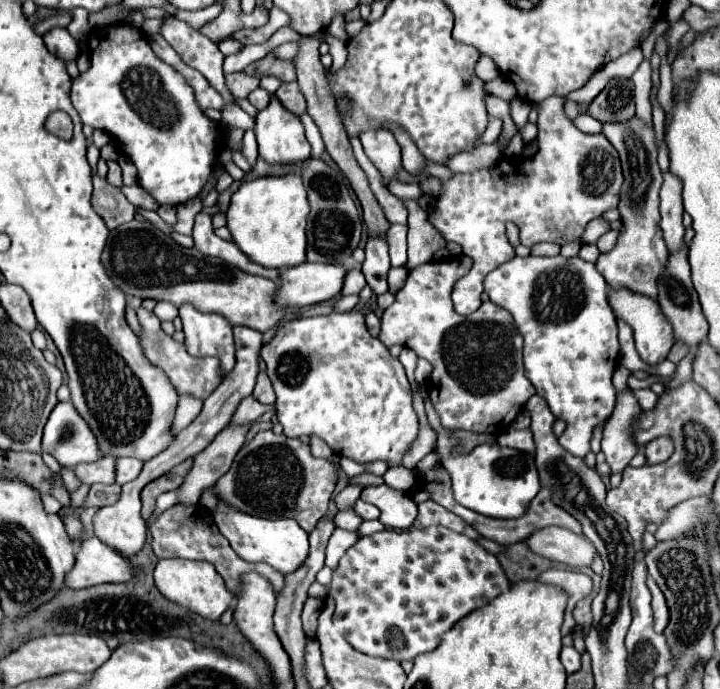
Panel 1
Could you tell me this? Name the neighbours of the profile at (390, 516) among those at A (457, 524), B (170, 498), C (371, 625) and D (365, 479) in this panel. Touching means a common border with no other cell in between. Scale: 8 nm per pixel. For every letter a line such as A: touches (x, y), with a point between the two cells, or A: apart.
A: touches (416, 515)
B: apart
C: touches (398, 529)
D: touches (374, 485)

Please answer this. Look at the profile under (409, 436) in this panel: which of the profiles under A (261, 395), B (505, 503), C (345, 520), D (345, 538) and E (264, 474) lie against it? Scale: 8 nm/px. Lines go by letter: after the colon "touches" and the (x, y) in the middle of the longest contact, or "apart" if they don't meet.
A: touches (272, 387)
B: apart
C: apart
D: apart
E: touches (290, 436)

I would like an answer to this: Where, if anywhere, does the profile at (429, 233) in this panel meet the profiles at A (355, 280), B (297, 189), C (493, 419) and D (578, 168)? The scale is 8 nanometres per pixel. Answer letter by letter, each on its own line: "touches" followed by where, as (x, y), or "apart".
A: apart
B: apart
C: touches (421, 264)
D: touches (435, 228)

